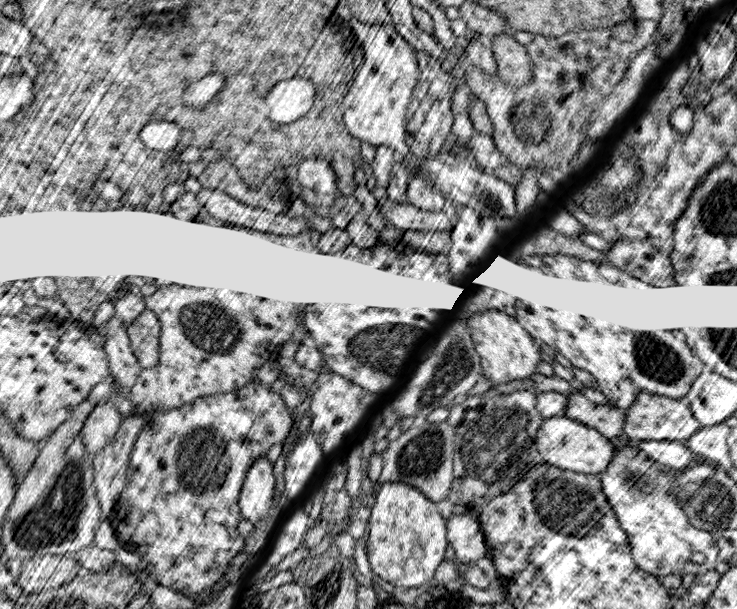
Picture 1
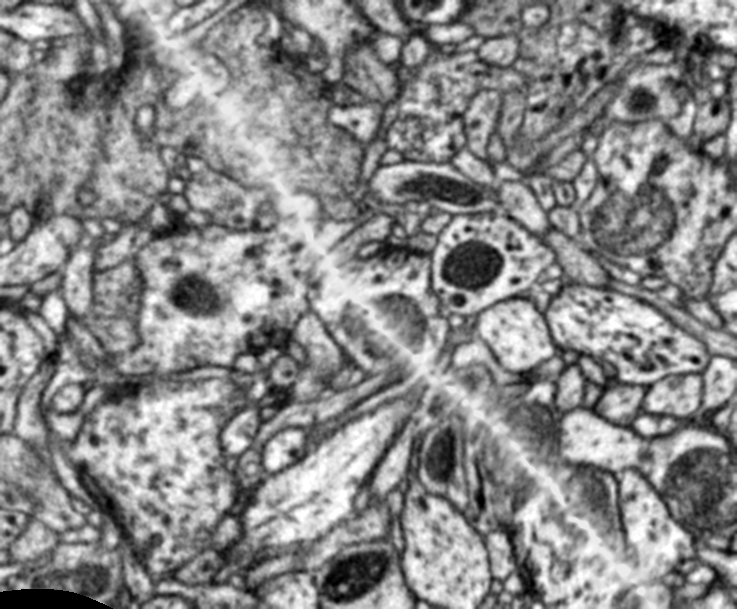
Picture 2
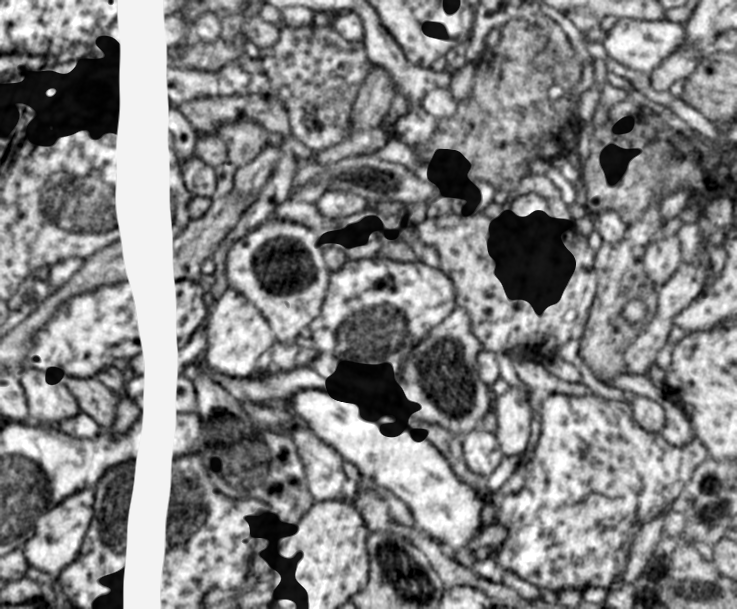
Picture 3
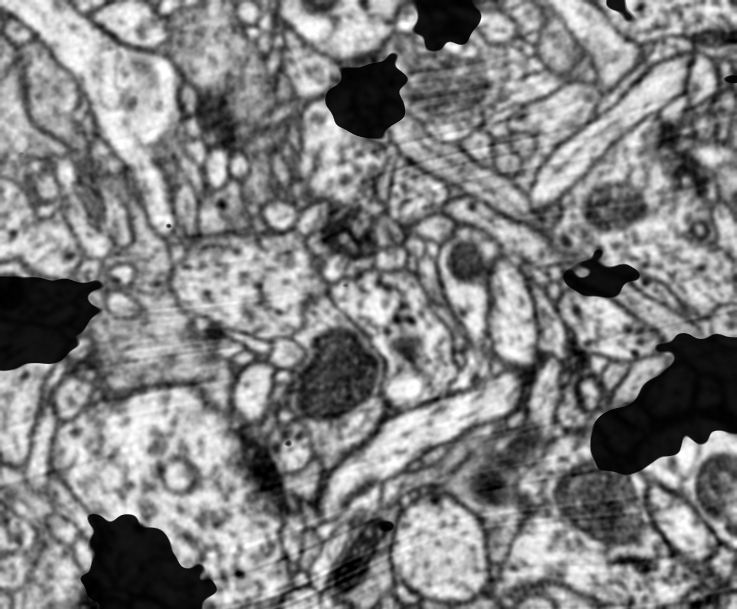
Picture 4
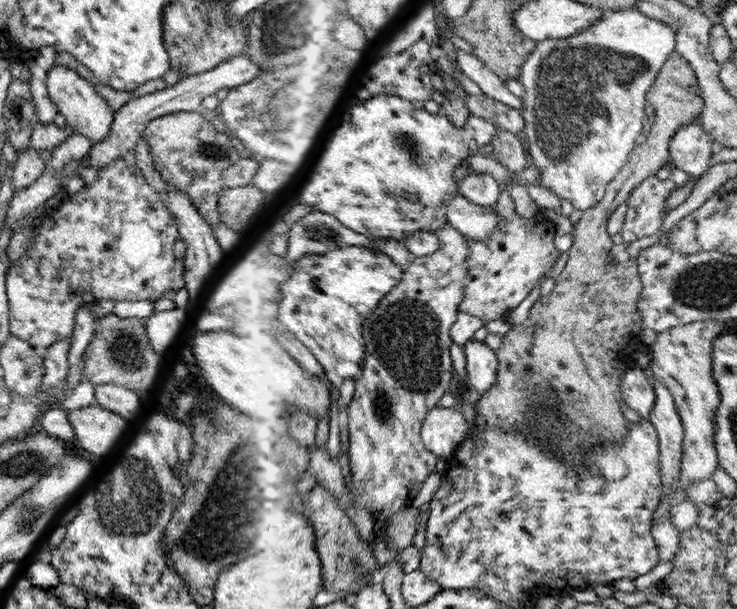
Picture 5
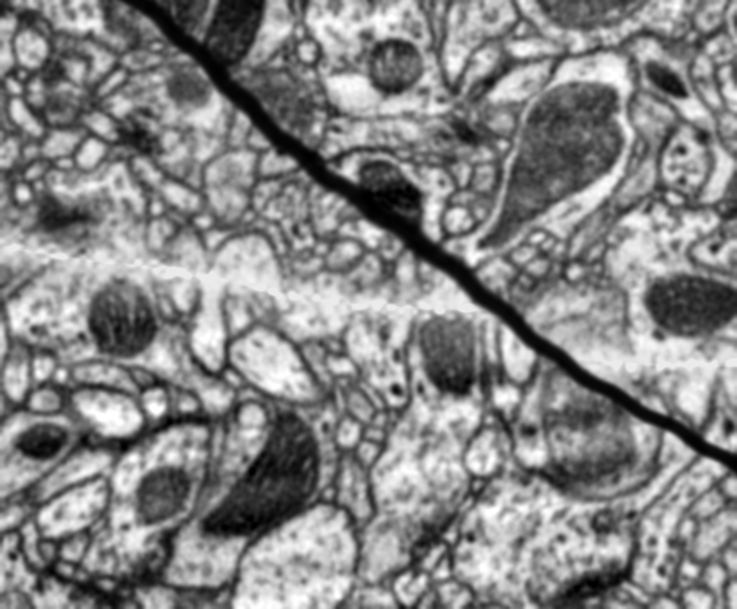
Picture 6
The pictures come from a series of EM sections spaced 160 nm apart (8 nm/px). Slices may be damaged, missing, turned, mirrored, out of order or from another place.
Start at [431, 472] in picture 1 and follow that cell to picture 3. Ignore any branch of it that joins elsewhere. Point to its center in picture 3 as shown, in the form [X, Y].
[324, 471]

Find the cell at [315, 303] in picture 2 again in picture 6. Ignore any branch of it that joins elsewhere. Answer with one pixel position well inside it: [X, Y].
[376, 342]

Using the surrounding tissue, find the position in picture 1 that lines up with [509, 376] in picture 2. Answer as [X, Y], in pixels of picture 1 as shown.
[492, 371]

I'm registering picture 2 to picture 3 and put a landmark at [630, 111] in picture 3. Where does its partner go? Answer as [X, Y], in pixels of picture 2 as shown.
[105, 94]

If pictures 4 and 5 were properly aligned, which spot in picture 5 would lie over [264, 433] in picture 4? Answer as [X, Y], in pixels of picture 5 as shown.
[467, 417]

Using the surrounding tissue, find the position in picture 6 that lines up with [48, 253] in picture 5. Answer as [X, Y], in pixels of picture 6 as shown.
[36, 213]

